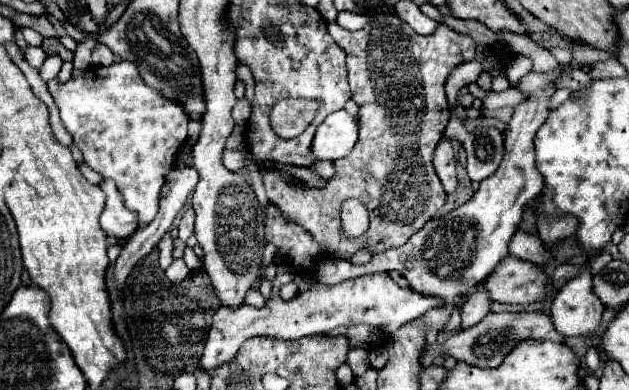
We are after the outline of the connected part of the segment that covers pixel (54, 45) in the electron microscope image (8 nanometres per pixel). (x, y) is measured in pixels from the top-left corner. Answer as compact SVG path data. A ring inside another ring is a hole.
M52 38L52 40L44 40L44 42L42 42L42 50L44 50L48 56L50 56L50 54L60 54L64 60L72 60L72 52L68 52L68 50L66 50L58 40L54 40L54 38Z

